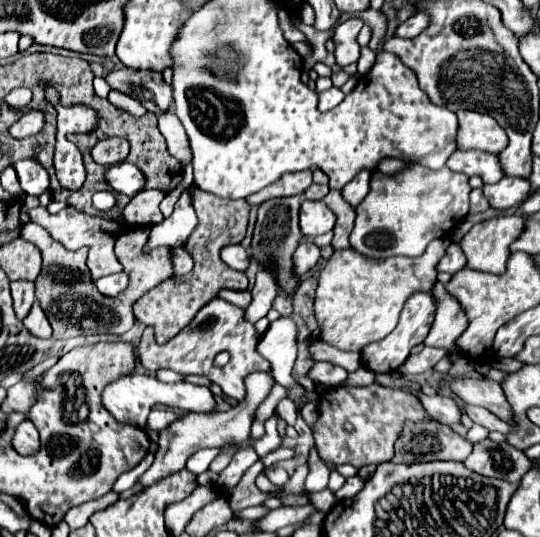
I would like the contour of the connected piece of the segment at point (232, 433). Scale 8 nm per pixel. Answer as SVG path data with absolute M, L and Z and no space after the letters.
M255 373L255 375L249 375L245 379L245 385L247 385L247 397L245 401L237 403L235 409L229 409L225 413L183 413L183 417L175 423L171 423L167 429L159 431L159 449L155 453L155 461L153 465L141 475L139 483L143 487L149 487L153 485L155 481L179 471L185 467L185 461L199 449L205 449L205 447L223 447L227 443L243 443L249 439L249 429L251 429L251 423L253 423L253 413L255 409L259 407L259 403L269 395L271 387L273 387L273 377L271 373Z

